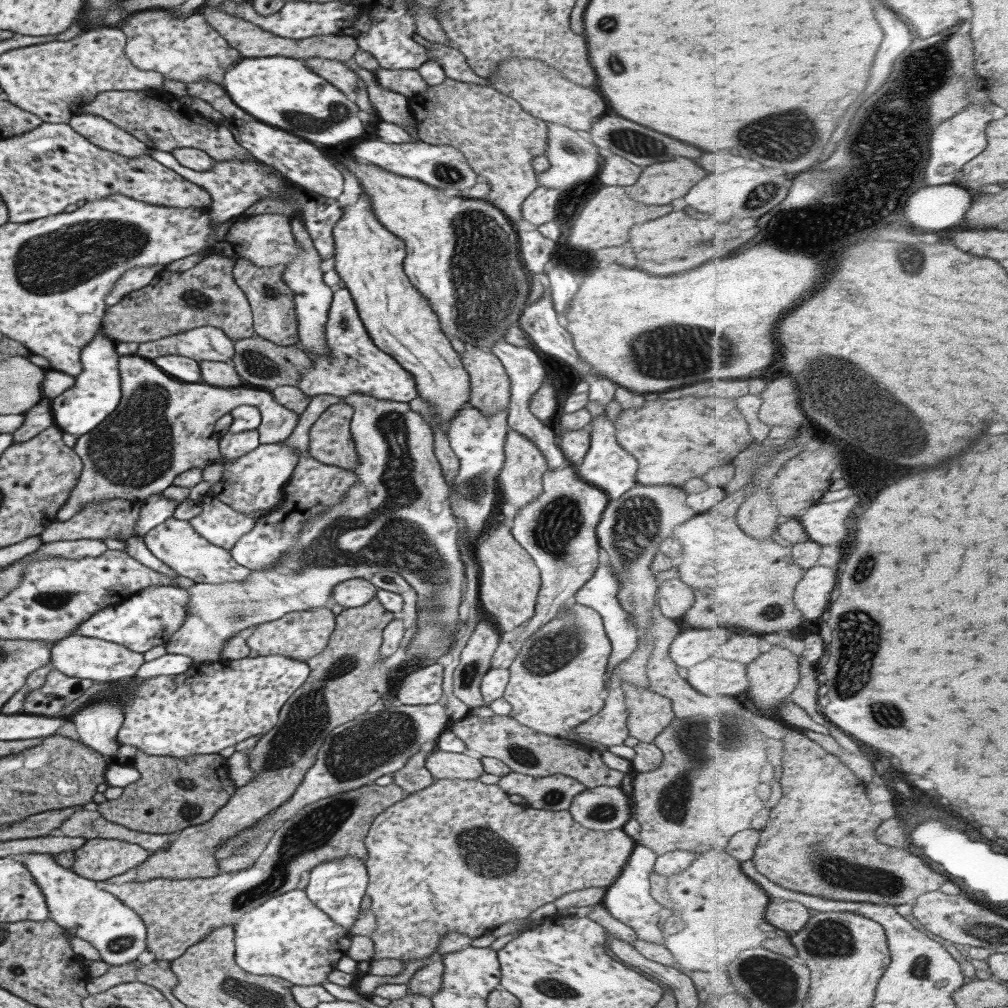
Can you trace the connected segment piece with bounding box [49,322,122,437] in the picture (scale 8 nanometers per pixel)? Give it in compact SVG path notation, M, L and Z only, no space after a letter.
M102 322L95 337L85 345L80 355L82 365L81 373L76 377L75 385L63 392L60 396L49 400L51 414L53 415L54 425L58 426L62 432L77 437L90 432L96 428L109 414L112 414L121 401L121 378L119 371L119 355L116 353L117 342L105 333L102 329Z

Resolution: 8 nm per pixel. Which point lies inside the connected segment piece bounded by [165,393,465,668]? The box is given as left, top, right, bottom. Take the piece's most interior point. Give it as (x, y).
(397, 517)

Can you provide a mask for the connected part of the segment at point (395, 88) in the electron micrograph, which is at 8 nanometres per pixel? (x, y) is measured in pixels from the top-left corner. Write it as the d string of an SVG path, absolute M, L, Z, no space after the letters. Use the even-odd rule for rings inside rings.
M379 67L373 73L378 86L391 92L398 92L402 96L412 97L428 91L429 88L417 70L386 70Z

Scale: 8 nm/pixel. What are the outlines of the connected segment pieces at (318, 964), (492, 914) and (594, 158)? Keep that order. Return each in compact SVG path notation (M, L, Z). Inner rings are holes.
M298 888L254 908L234 926L235 961L249 973L278 977L293 985L321 985L352 946L353 935L337 925Z
M433 779L430 786L406 796L404 800L396 802L394 806L389 806L375 818L366 839L364 839L367 848L365 863L369 876L366 895L371 898L371 911L377 918L376 930L370 936L375 950L374 960L393 958L407 963L410 959L432 959L438 955L439 940L441 941L446 933L457 932L474 939L487 934L505 922L526 920L536 908L540 908L548 902L554 902L556 898L568 894L568 892L590 887L607 888L620 876L623 866L631 857L637 843L636 838L628 837L628 834L625 834L622 829L589 830L576 822L568 809L560 811L538 810L524 804L514 804L510 801L509 794L505 793L498 783L484 784L479 779Z
M554 122L545 123L549 126L545 156L548 157L551 165L548 170L537 174L539 186L545 186L550 189L548 182L554 180L554 189L559 189L560 186L582 182L588 176L596 176L604 164L605 158L610 156L611 153L594 145L589 130L576 130L576 128L568 128L568 126L554 124Z

